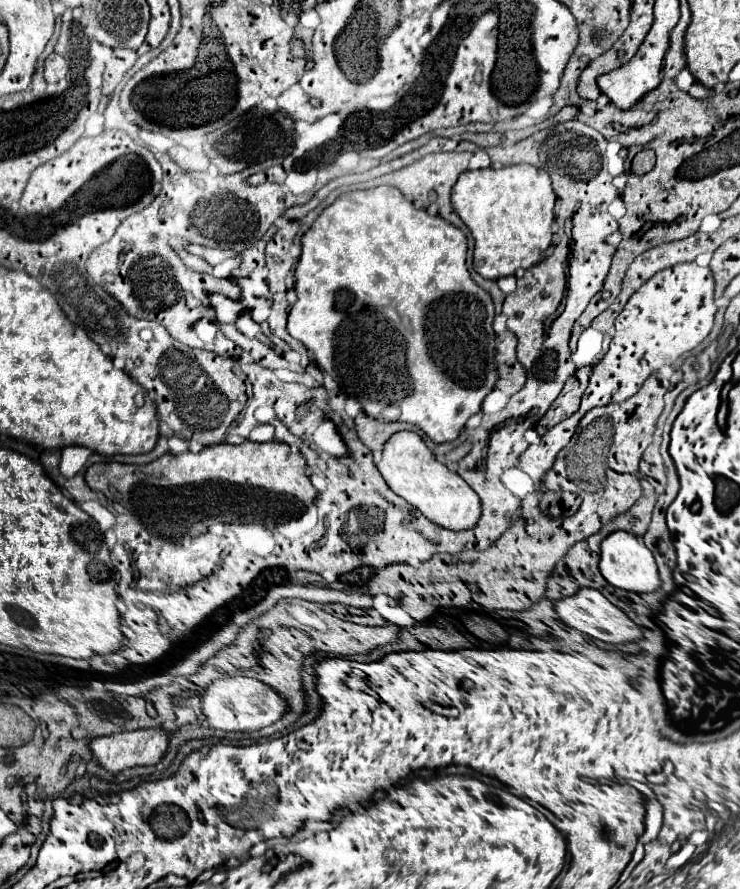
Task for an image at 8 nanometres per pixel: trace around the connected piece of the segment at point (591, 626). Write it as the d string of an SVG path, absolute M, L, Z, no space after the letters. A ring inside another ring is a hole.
M581 587L577 593L555 601L555 609L563 623L567 623L573 629L579 629L581 633L585 633L593 639L601 639L607 643L629 643L629 641L639 641L643 637L643 631L639 629L639 625L635 625L625 615L625 611L621 611L617 605L613 605L599 589Z

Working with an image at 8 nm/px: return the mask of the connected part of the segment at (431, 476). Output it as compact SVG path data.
M399 431L391 435L383 447L383 457L377 463L377 469L389 489L419 509L429 521L453 531L475 527L475 521L481 513L477 493L457 473L439 463L417 433Z

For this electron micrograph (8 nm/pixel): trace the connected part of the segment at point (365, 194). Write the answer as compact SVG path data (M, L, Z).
M385 185L385 187L371 187L371 189L363 189L363 191L341 193L327 209L323 209L323 213L315 219L315 223L305 231L305 235L301 239L301 257L299 257L299 263L295 269L297 303L289 311L287 331L293 339L301 341L315 355L317 365L327 375L333 377L333 381L339 385L339 389L345 395L355 397L361 403L363 411L369 417L381 419L381 411L387 405L395 403L401 407L399 421L417 425L435 443L453 441L459 437L467 419L481 409L485 395L493 391L495 381L497 381L497 373L495 373L495 365L493 365L493 357L495 357L495 333L493 333L495 307L493 307L493 299L487 291L483 291L471 279L467 265L465 265L465 255L467 255L465 233L461 229L453 227L443 217L429 215L425 209L417 209L399 193L399 189Z

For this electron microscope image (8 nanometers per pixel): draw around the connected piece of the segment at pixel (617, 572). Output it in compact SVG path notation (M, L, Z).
M613 531L611 535L605 537L605 541L601 543L599 571L607 579L607 583L611 583L619 589L625 589L625 591L651 593L655 589L659 589L659 585L661 585L653 553L647 549L647 545L643 541L639 541L637 535L627 533L627 531Z

